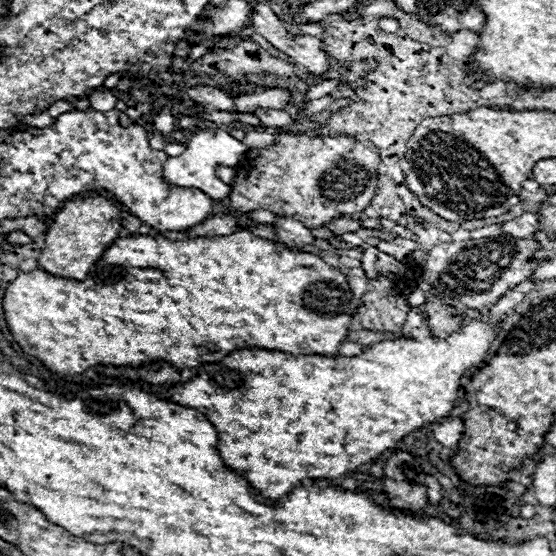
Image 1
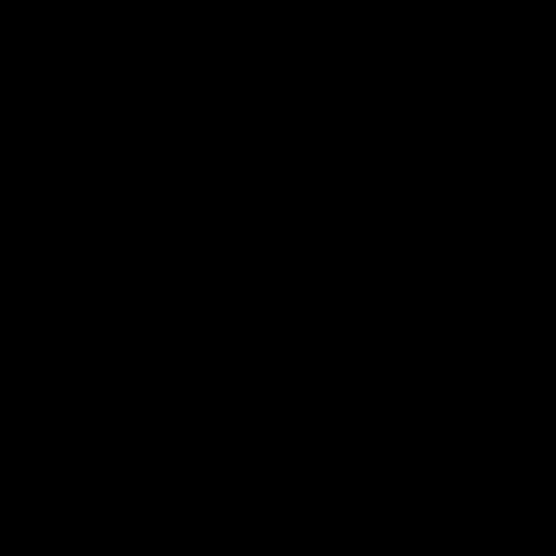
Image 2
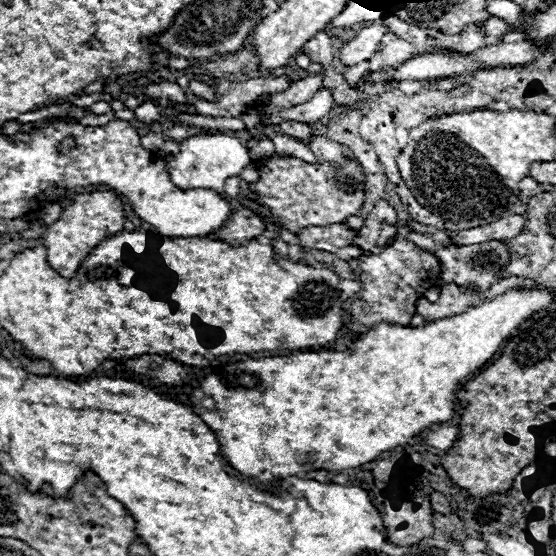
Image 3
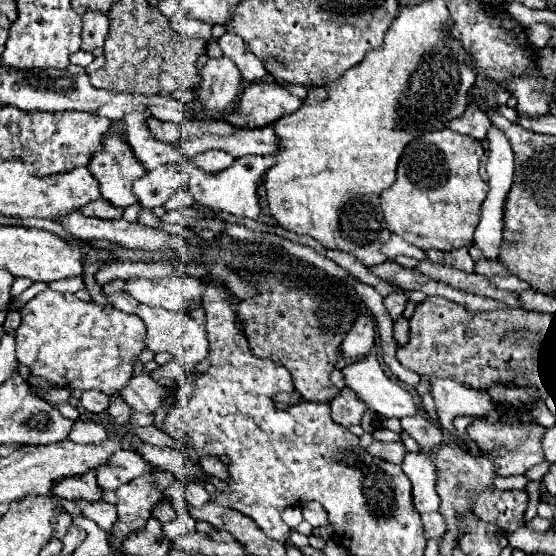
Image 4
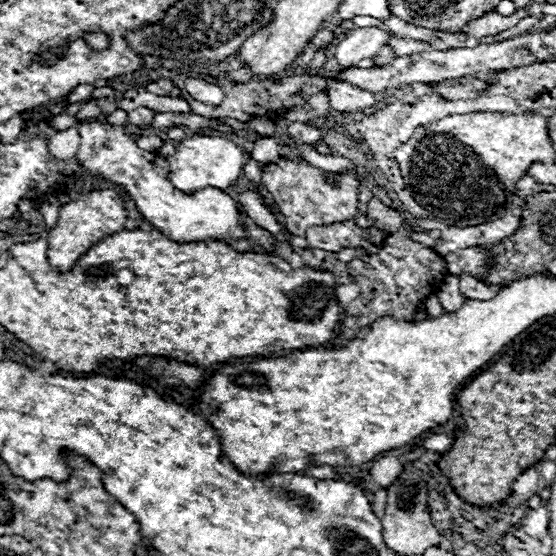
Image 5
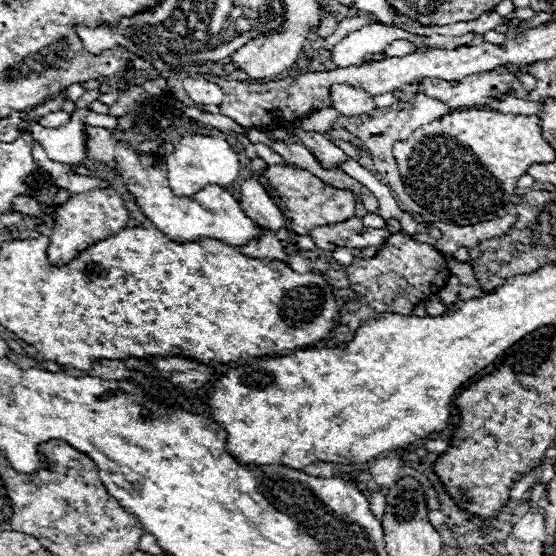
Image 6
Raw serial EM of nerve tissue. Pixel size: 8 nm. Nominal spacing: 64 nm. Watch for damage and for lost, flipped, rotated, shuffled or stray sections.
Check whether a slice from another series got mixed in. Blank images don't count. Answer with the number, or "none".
4

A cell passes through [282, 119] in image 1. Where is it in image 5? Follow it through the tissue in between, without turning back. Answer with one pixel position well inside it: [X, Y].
[308, 136]

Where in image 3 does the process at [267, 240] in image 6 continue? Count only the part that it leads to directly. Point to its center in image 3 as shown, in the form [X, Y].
[246, 225]

